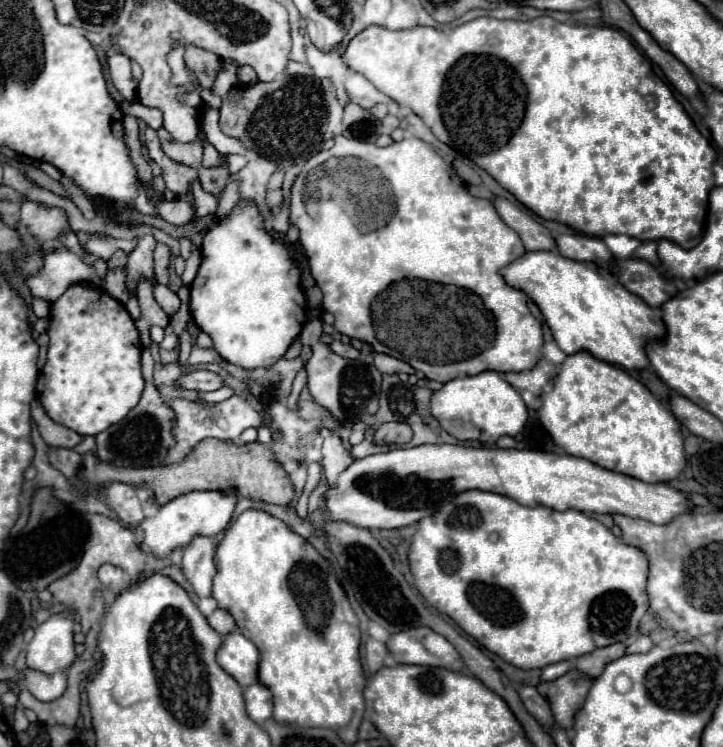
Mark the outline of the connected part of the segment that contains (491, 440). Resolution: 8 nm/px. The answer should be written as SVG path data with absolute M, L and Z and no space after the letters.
M481 372L477 376L463 376L453 378L443 384L441 390L437 390L431 398L431 414L439 420L441 428L447 430L457 440L473 440L481 444L495 444L499 436L515 436L527 422L527 406L521 400L519 392L505 382L497 372Z

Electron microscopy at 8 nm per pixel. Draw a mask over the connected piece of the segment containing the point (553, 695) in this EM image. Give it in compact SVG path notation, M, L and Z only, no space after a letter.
M571 670L553 682L541 682L537 686L539 694L549 700L553 718L561 728L569 730L573 726L573 716L585 702L591 682L593 680L583 676L579 670Z

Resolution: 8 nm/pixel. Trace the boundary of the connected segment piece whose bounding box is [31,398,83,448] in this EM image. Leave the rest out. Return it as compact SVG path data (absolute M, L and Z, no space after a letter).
M33 398L31 402L31 418L35 420L37 424L37 430L39 434L43 436L43 440L49 444L49 446L63 446L63 448L75 448L83 436L61 426L61 424L55 424L43 410L43 406L39 404L37 398Z

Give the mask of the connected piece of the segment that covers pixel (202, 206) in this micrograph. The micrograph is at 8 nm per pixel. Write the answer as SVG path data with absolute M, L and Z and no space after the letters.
M198 180L193 184L191 194L193 194L193 200L195 200L195 216L197 218L205 218L205 216L215 214L215 210L217 210L217 198L213 194L205 192Z

